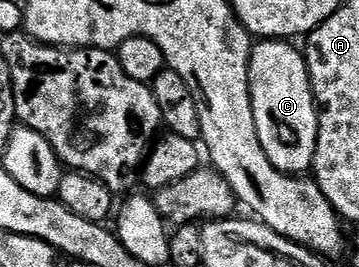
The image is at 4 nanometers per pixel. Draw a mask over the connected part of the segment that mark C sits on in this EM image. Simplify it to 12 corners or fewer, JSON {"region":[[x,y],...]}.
{"region":[[263,39],[250,53],[250,100],[268,161],[314,165],[318,106],[306,56]]}

